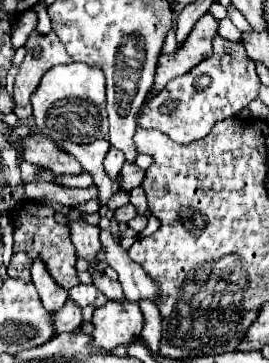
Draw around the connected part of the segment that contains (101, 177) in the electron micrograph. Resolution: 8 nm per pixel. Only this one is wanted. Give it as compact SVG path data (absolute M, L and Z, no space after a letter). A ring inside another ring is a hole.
M97 140L85 146L79 144L71 144L71 142L59 142L59 146L73 154L84 170L87 170L93 178L93 182L99 188L99 199L101 204L107 203L112 196L112 182L106 174L103 166L103 161L107 150L109 150L109 142L107 140Z

